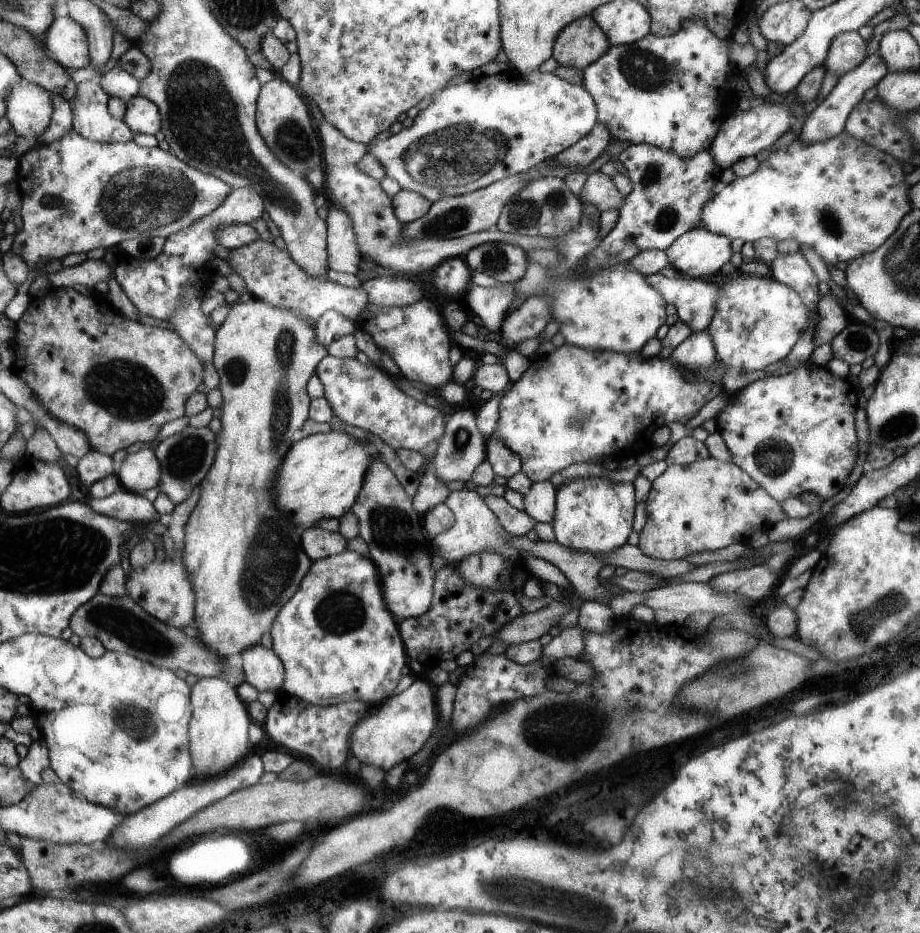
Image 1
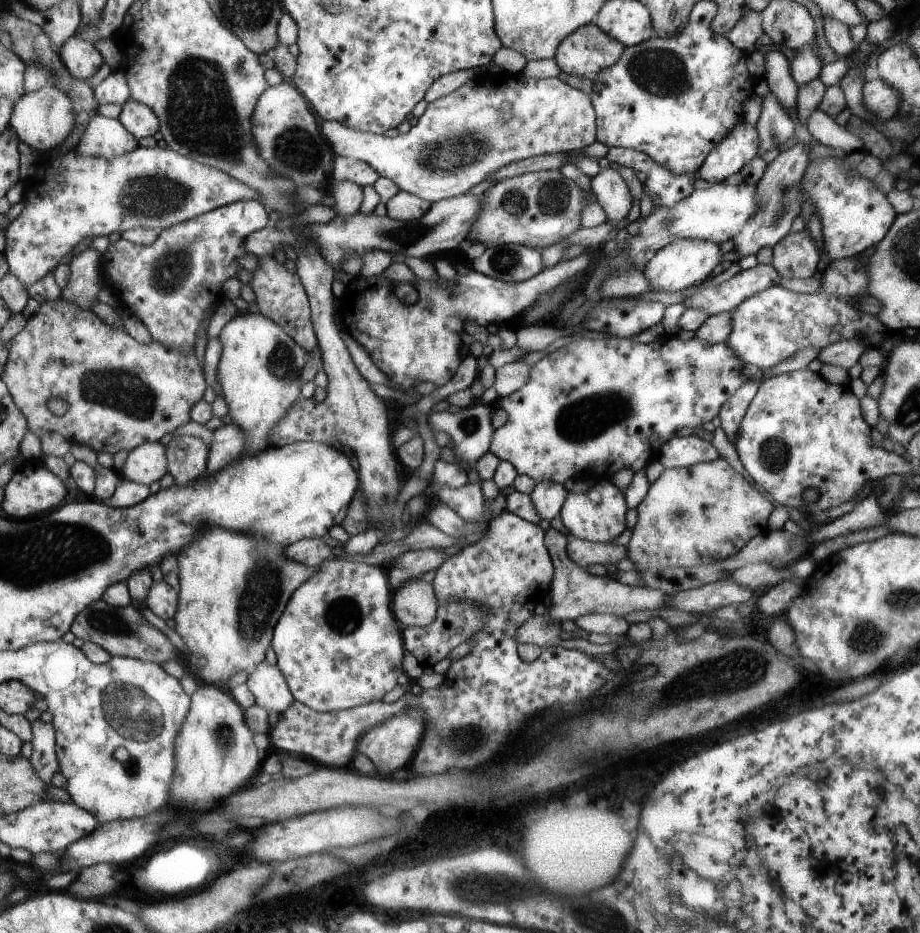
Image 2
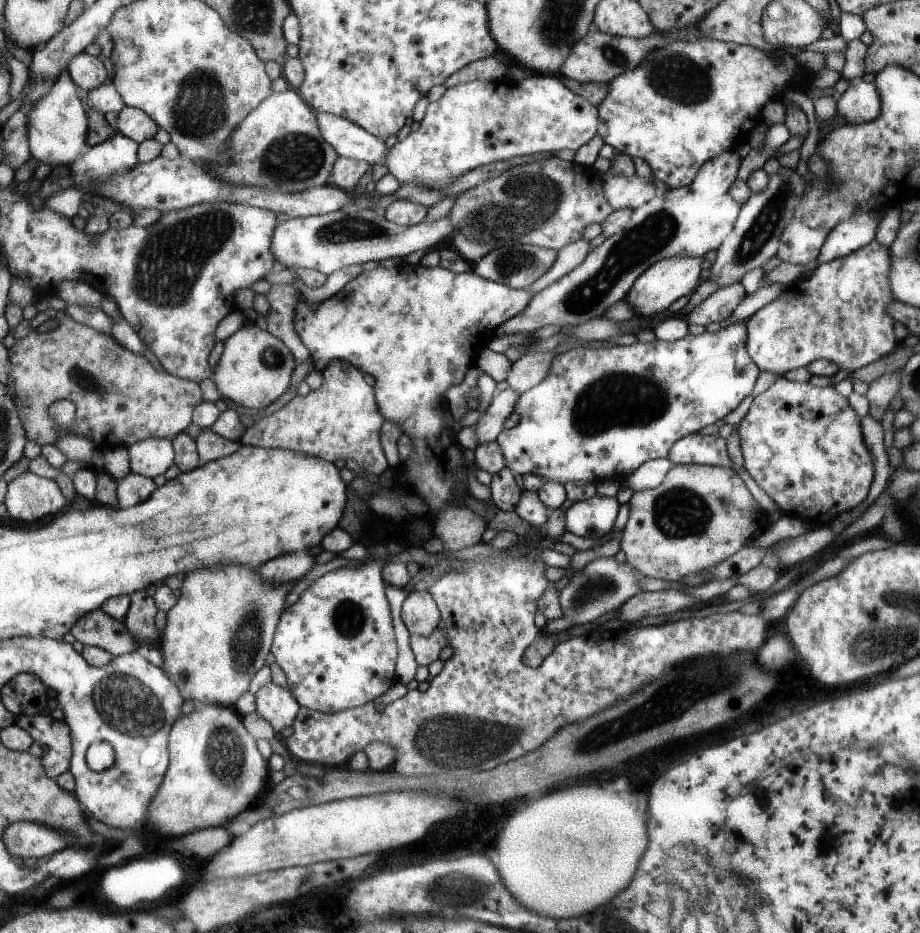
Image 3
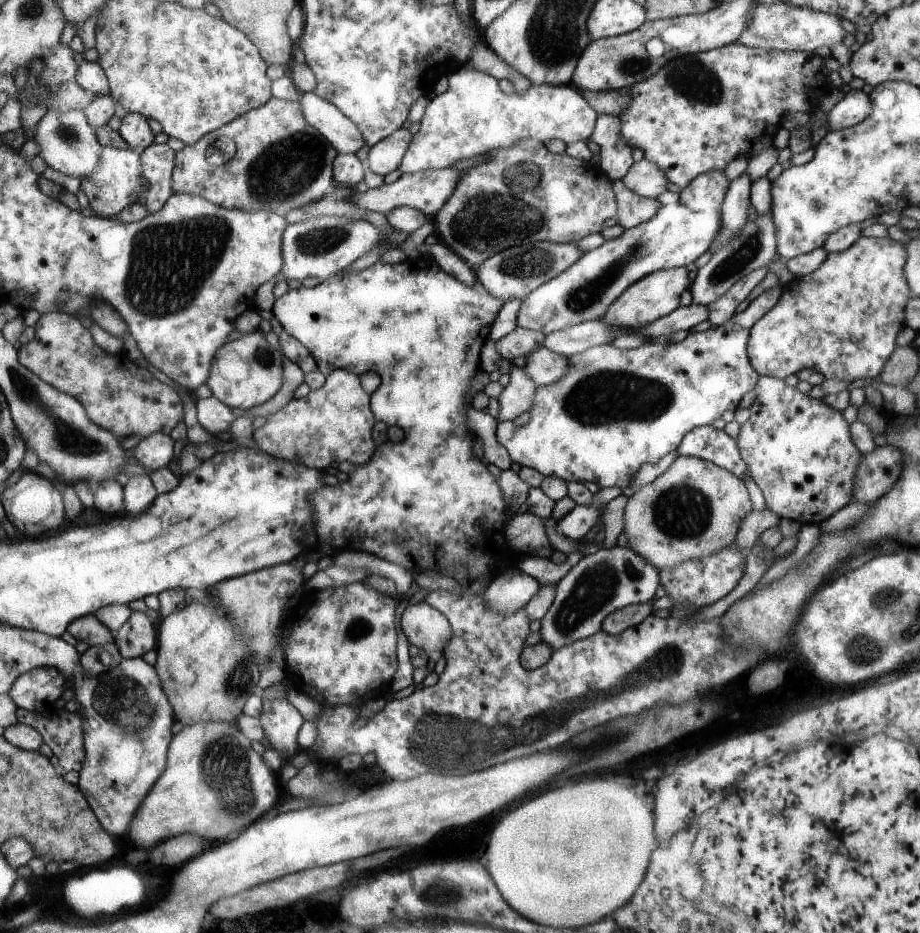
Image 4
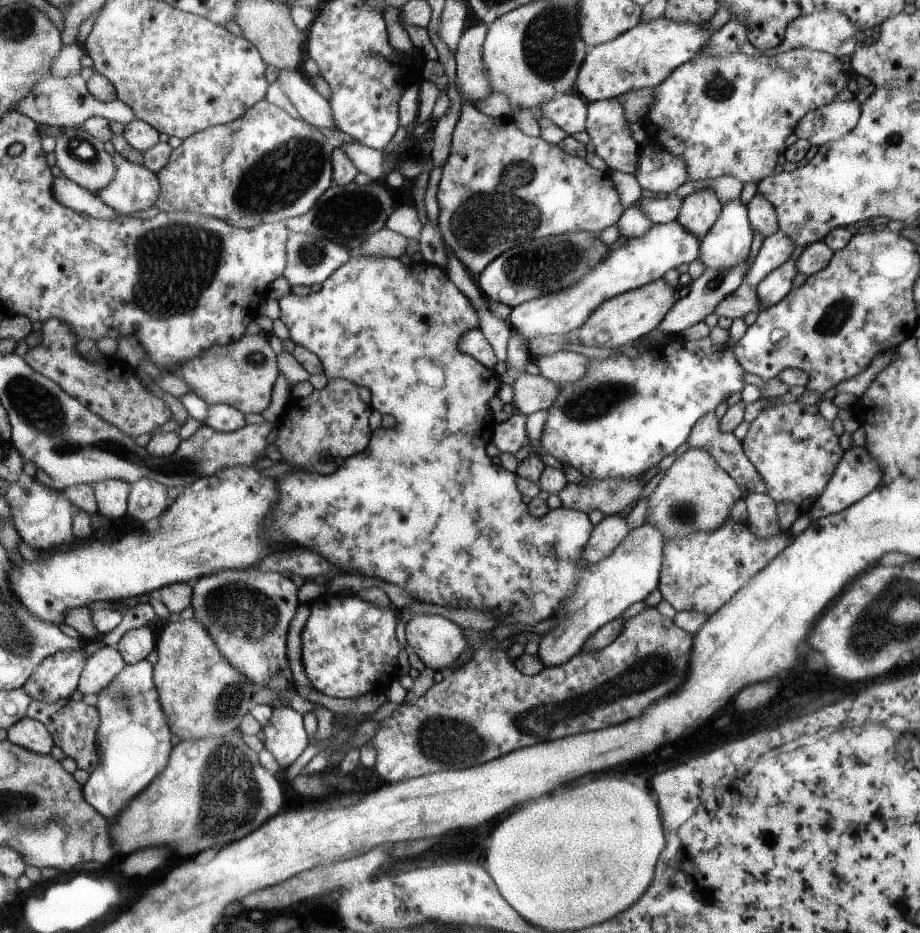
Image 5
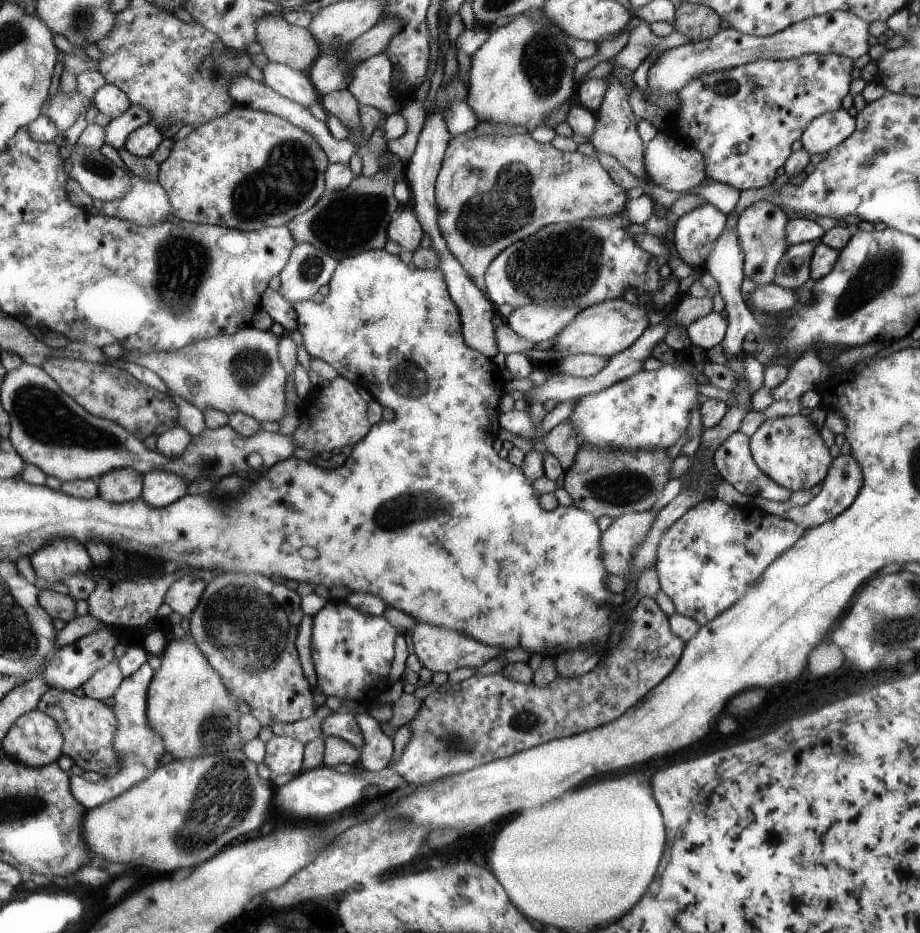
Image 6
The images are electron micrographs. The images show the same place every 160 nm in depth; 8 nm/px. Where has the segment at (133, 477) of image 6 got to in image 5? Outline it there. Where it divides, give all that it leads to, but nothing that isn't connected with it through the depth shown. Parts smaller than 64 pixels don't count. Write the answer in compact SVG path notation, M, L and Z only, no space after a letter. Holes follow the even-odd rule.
M107 479L93 485L101 514L123 518L127 514L132 485L123 479Z

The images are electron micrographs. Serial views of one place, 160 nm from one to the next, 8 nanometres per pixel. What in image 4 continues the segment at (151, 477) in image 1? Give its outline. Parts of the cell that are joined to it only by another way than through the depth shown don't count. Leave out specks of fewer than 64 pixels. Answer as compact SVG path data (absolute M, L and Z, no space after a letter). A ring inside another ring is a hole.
M164 432L136 441L135 458L139 459L152 471L157 468L168 468L175 458L175 439Z

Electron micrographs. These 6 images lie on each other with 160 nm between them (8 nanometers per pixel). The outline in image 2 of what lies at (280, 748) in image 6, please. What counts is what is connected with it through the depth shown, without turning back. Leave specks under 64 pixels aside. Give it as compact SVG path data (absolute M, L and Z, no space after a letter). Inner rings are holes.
M266 660L248 671L251 692L256 696L256 704L275 712L278 716L288 712L296 701L286 676L278 665L270 665Z

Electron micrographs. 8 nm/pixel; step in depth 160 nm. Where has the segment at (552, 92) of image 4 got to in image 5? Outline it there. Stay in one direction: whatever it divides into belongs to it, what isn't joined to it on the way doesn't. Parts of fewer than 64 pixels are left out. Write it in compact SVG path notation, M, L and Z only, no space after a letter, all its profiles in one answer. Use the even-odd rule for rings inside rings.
M485 23L467 29L461 37L458 49L455 51L457 62L456 82L460 92L471 104L479 98L491 94L490 84L482 63L482 44L487 32ZM561 94L547 103L542 103L535 116L544 114L565 134L577 134L587 125L587 102L579 94Z

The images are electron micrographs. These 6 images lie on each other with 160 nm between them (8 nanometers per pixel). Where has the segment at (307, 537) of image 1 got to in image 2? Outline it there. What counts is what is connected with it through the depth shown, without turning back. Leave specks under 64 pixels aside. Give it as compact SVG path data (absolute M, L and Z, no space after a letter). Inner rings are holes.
M305 538L286 548L286 556L302 565L321 566L323 562L333 558L331 547L334 543L327 538Z

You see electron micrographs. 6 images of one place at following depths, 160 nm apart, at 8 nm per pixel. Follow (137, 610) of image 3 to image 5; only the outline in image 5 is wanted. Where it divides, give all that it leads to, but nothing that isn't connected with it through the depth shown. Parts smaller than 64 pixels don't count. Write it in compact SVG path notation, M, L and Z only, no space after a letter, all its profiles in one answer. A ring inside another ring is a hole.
M147 625L130 630L115 645L116 649L123 655L127 665L134 665L145 660L153 650L156 650L159 638Z

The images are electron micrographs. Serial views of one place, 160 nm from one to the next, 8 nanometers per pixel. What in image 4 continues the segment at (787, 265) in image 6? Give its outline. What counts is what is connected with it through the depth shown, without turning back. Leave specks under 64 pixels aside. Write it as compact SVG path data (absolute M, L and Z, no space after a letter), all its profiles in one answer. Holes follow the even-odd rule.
M782 286L764 290L739 314L731 316L714 329L689 333L683 340L650 343L636 349L618 349L603 343L568 356L566 373L551 384L536 388L528 410L529 422L517 427L513 421L498 421L494 430L497 442L520 467L531 467L542 476L553 475L566 483L593 482L599 489L619 486L623 489L643 464L653 464L664 454L676 450L685 434L711 422L725 412L735 410L746 392L756 385L759 375L749 364L747 342L749 329L780 298Z

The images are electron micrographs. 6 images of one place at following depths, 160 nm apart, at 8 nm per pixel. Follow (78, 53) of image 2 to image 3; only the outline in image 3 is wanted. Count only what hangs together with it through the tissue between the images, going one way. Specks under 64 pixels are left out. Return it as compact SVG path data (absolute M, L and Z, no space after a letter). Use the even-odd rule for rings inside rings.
M78 54L68 66L69 74L77 86L84 91L97 90L113 80L115 74L109 74L109 66L105 66L99 58L86 54Z

